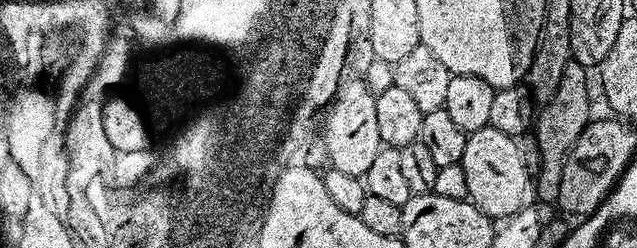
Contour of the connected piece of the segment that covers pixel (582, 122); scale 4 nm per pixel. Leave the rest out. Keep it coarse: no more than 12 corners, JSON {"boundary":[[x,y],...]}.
{"boundary":[[568,62],[537,115],[535,197],[554,204],[571,144],[589,122],[587,69]]}

